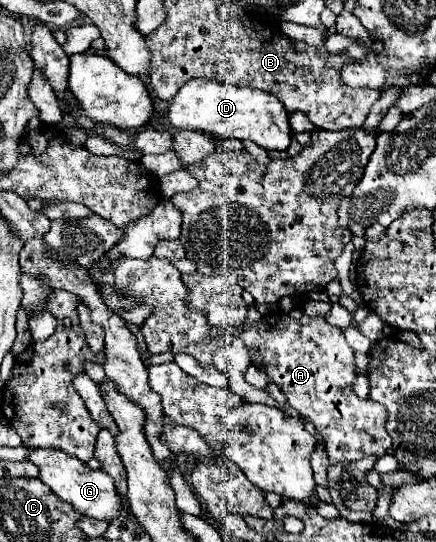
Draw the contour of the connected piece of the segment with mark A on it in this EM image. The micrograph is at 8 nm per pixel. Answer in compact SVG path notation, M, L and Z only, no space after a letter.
M269 313L265 315L257 325L249 327L239 335L239 339L245 341L251 363L265 371L285 393L287 403L307 417L315 429L323 435L325 439L325 451L329 455L329 463L351 463L367 455L381 457L391 449L391 435L385 429L387 423L387 409L381 403L375 403L371 399L359 399L353 393L353 383L355 383L355 349L349 347L349 343L343 337L343 331L339 327L329 325L323 317L307 317L303 315L301 319L291 319L285 313Z

